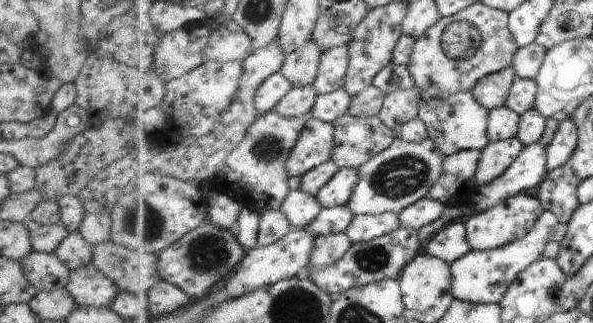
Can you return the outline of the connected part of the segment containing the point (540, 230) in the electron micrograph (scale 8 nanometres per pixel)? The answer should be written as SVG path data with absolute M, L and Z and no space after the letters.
M545 211L528 237L495 250L473 250L452 264L453 295L456 299L487 304L501 304L521 273L544 258L551 237L561 223L555 213Z

